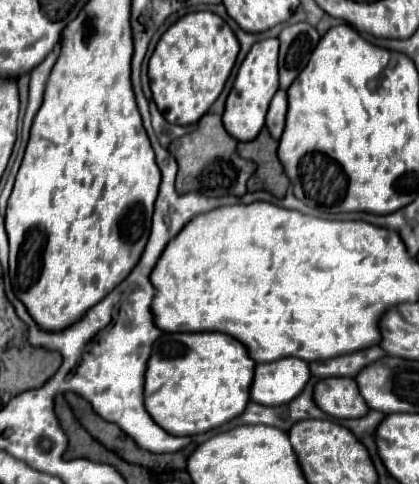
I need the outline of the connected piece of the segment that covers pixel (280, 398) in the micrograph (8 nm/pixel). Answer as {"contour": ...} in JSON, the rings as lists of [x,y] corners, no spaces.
{"contour":[[[284,357],[264,365],[258,363],[254,369],[250,399],[270,407],[290,403],[304,389],[308,379],[308,363],[298,357]]]}

